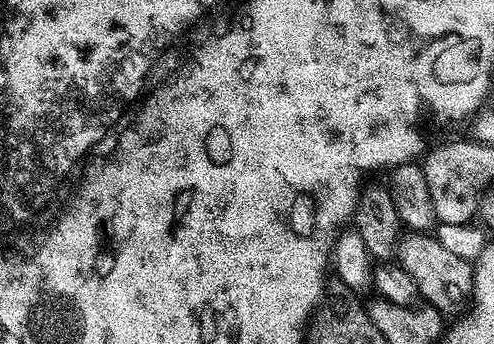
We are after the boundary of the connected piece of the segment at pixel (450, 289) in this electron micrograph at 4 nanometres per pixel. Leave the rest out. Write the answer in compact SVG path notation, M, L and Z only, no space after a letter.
M404 233L398 240L397 261L401 268L405 268L405 272L409 272L409 276L413 276L413 284L417 284L419 289L419 298L424 303L435 306L442 315L458 315L470 303L475 279L472 263L449 252L430 233Z

